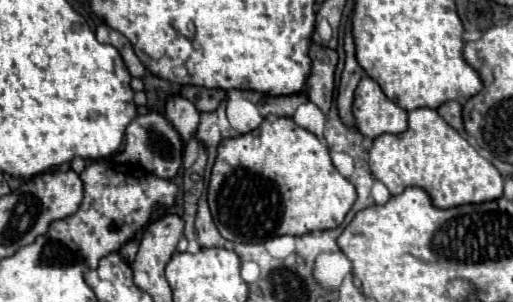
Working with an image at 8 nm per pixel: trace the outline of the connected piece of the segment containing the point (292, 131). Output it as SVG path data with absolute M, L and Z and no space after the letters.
M292 118L264 120L256 130L222 140L208 184L208 204L222 238L232 242L266 242L268 238L290 234L302 236L314 230L336 228L356 200L356 188L332 164L328 148Z

